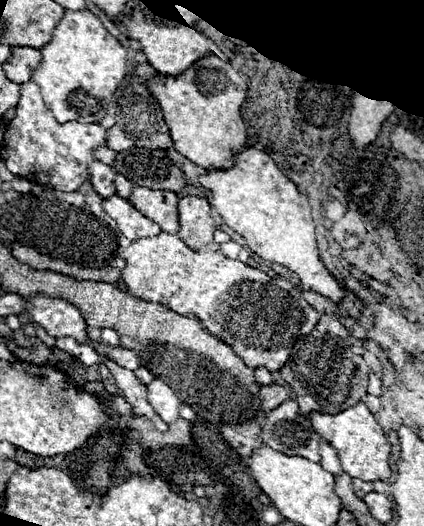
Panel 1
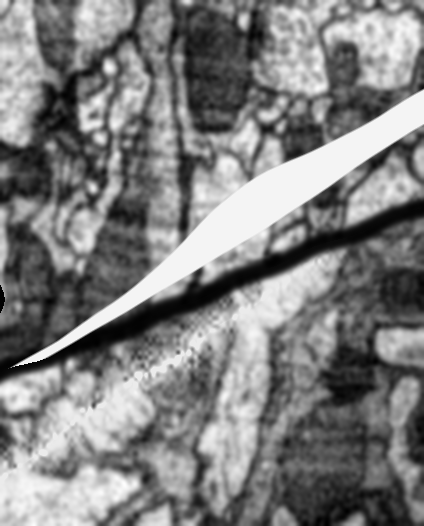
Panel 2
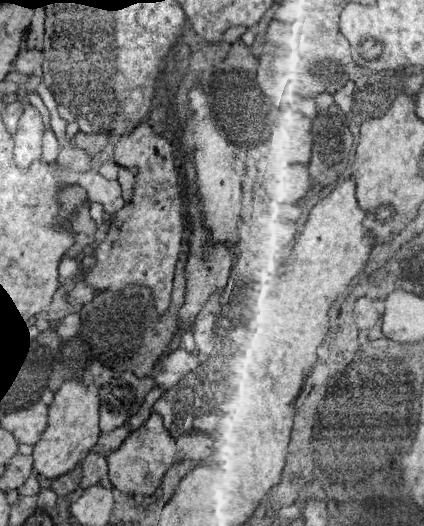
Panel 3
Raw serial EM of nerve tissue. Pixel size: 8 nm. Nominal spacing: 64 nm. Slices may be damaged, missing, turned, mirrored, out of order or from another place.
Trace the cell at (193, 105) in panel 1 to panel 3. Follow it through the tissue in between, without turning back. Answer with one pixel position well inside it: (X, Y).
(400, 160)

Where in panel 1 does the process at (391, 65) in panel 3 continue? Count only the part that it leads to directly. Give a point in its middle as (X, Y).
(81, 71)

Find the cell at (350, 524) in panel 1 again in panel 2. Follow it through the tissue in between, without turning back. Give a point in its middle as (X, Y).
(18, 430)

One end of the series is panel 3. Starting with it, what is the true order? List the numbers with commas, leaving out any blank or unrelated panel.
3, 2, 1

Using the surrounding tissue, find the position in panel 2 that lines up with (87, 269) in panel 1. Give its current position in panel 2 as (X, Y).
(187, 111)

